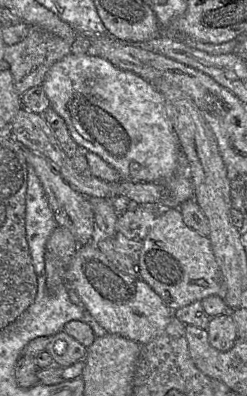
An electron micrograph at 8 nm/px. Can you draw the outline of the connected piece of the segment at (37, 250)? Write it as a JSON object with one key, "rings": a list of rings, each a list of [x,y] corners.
{"rings":[[[31,164],[27,165],[25,229],[26,239],[35,273],[44,274],[45,246],[57,224],[49,206],[46,193]]]}

